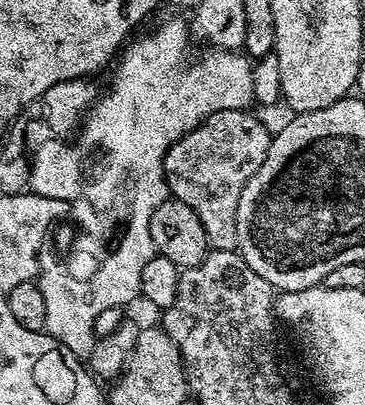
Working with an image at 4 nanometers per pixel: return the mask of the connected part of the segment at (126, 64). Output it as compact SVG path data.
M175 17L157 26L155 33L148 37L140 41L132 40L131 47L129 45L122 54L123 62L115 73L111 90L104 97L102 94L83 118L74 138L75 145L67 145L71 143L56 139L38 146L33 153L30 192L68 202L70 214L79 215L79 245L85 249L85 255L80 257L76 270L73 273L40 272L37 284L45 298L46 332L82 361L92 355L101 314L122 308L140 296L141 273L146 263L157 255L149 223L153 212L169 197L167 175L163 172L167 152L187 133L206 121L209 115L226 109L250 110L255 99L251 74L253 65L246 56L215 47L209 51L212 53L205 54L200 61L190 65L187 62L187 37L189 39L188 22Z

